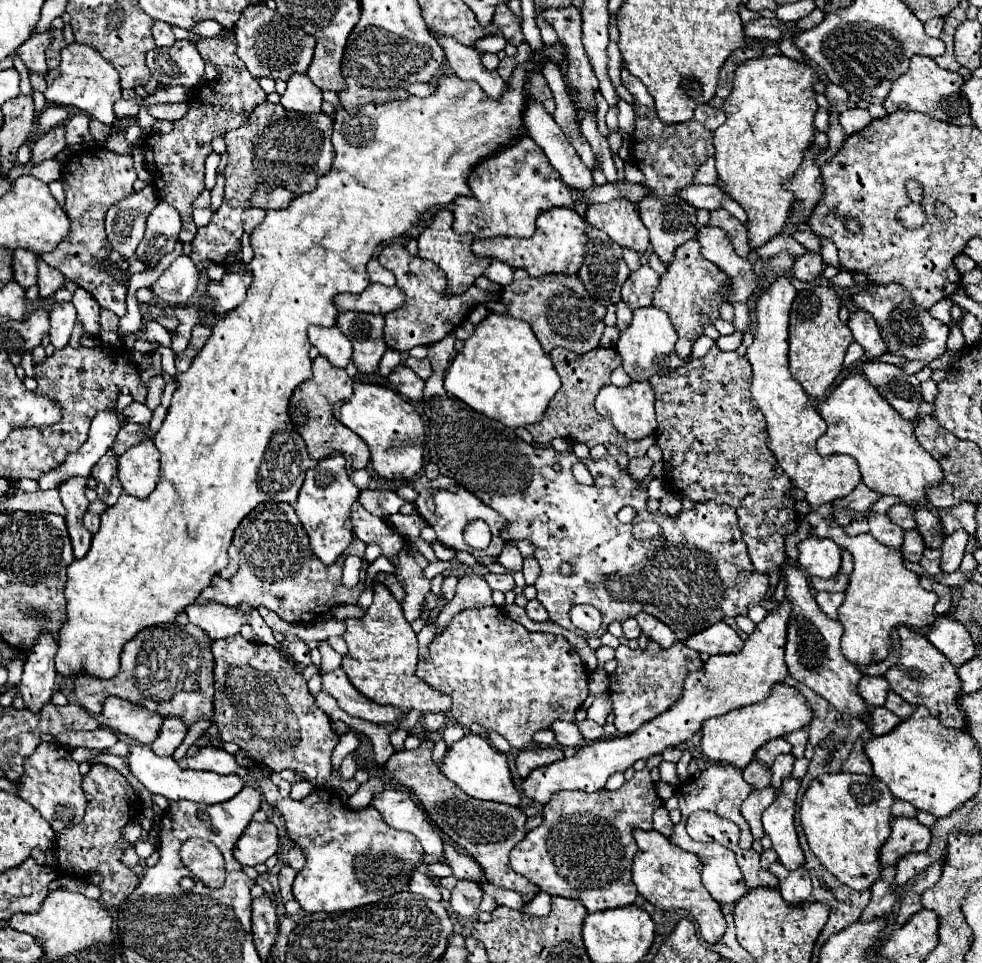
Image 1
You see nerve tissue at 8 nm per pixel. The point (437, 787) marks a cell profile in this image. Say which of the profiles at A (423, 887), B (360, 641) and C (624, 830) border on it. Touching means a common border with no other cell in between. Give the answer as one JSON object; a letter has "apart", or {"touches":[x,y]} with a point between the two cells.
{"A":"apart","B":"apart","C":{"touches":[515,870]}}

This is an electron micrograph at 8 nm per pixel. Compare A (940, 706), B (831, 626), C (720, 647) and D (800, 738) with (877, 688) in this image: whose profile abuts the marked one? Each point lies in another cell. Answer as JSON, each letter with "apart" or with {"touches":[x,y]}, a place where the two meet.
{"A":{"touches":[887,681]},"B":{"touches":[861,694]},"C":"apart","D":"apart"}

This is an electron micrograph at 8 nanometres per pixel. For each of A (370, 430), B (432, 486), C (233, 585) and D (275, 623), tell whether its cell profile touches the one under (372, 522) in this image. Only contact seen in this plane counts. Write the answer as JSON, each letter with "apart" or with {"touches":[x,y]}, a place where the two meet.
{"A":"apart","B":"apart","C":{"touches":[360,539]},"D":"apart"}

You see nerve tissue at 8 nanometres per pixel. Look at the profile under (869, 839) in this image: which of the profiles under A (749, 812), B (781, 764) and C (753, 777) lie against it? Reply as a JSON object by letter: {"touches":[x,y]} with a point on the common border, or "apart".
{"A":"apart","B":"apart","C":"apart"}

